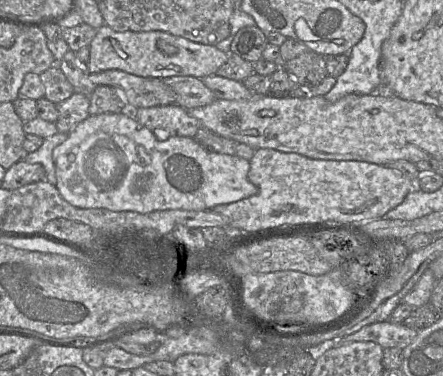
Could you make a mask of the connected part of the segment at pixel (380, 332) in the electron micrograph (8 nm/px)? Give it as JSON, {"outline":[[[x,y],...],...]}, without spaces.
{"outline":[[[384,321],[365,326],[341,339],[325,342],[321,349],[339,347],[354,342],[375,342],[383,349],[397,347],[403,350],[414,341],[420,331],[408,328],[403,323]]]}

